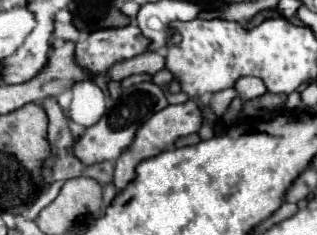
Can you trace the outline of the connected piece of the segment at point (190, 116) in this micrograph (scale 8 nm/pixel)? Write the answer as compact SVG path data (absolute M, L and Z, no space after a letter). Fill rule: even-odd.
M188 100L184 104L176 104L176 106L166 106L166 110L160 110L158 114L154 114L148 122L142 124L142 128L138 130L134 142L130 144L128 150L122 152L122 156L116 160L116 168L114 168L114 186L120 192L122 188L126 188L126 184L134 178L134 168L138 166L138 162L142 162L148 156L160 154L162 150L174 148L174 142L182 136L194 134L200 130L202 124L202 116L200 116L200 108L196 102Z

